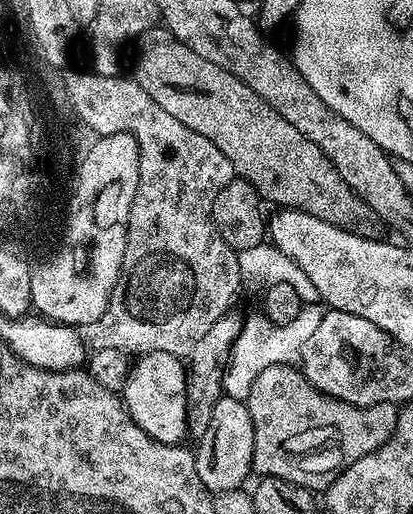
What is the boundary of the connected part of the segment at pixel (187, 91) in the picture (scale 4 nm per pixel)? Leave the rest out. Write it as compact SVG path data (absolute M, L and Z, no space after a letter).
M168 29L146 30L138 45L132 71L134 81L180 124L212 140L228 156L235 175L252 183L263 200L275 202L278 208L303 210L361 238L387 237L388 227L382 217L346 183L323 150L288 124L246 82L212 64L212 60L196 56L189 43L182 42Z

